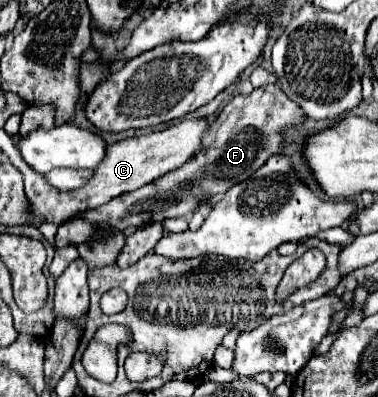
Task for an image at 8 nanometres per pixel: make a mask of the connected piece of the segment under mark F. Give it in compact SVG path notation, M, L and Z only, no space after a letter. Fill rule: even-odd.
M265 85L253 89L249 95L235 95L211 127L205 131L201 149L179 169L173 169L157 181L115 197L103 207L89 211L85 219L89 223L107 223L121 231L131 227L143 227L153 221L165 221L169 217L183 217L197 211L203 201L213 201L229 187L247 181L271 155L277 155L283 147L283 131L305 119L303 111L283 95L279 85Z

